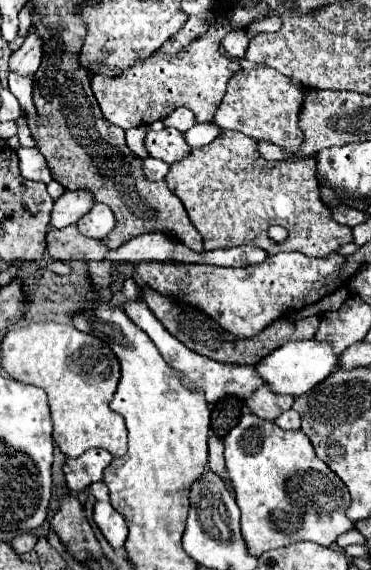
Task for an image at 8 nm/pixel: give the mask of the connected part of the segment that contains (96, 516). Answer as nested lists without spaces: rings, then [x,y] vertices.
[[[97,502],[93,510],[93,520],[107,538],[107,542],[119,550],[127,540],[127,524],[119,512],[113,510],[109,502]]]

